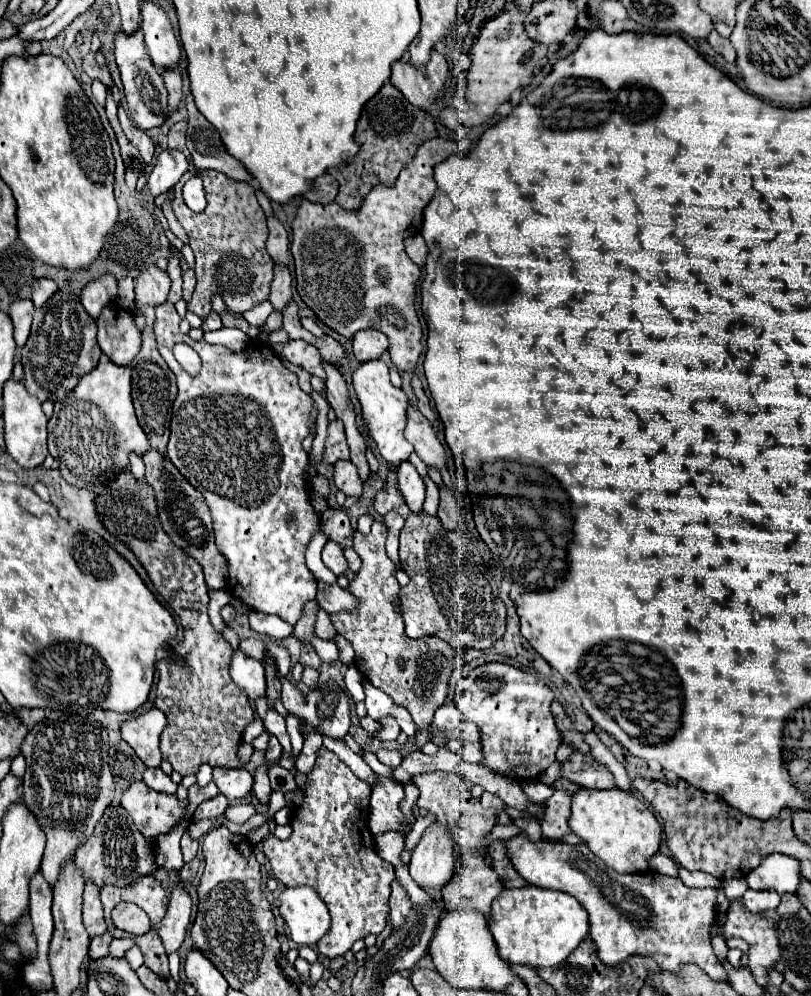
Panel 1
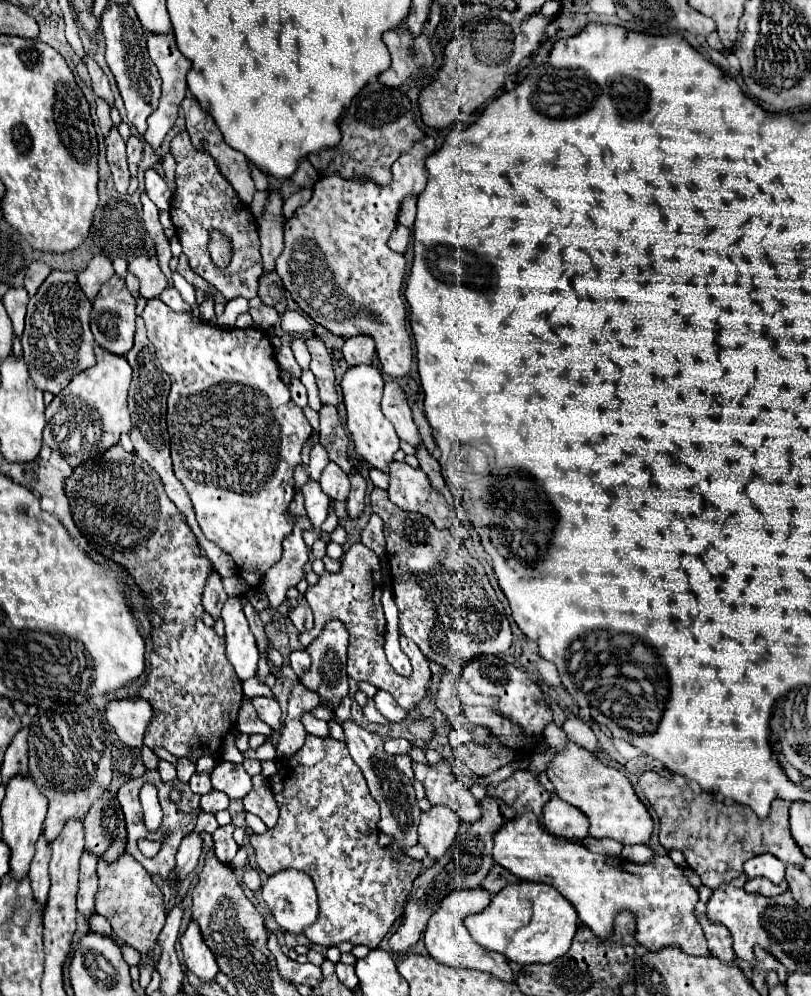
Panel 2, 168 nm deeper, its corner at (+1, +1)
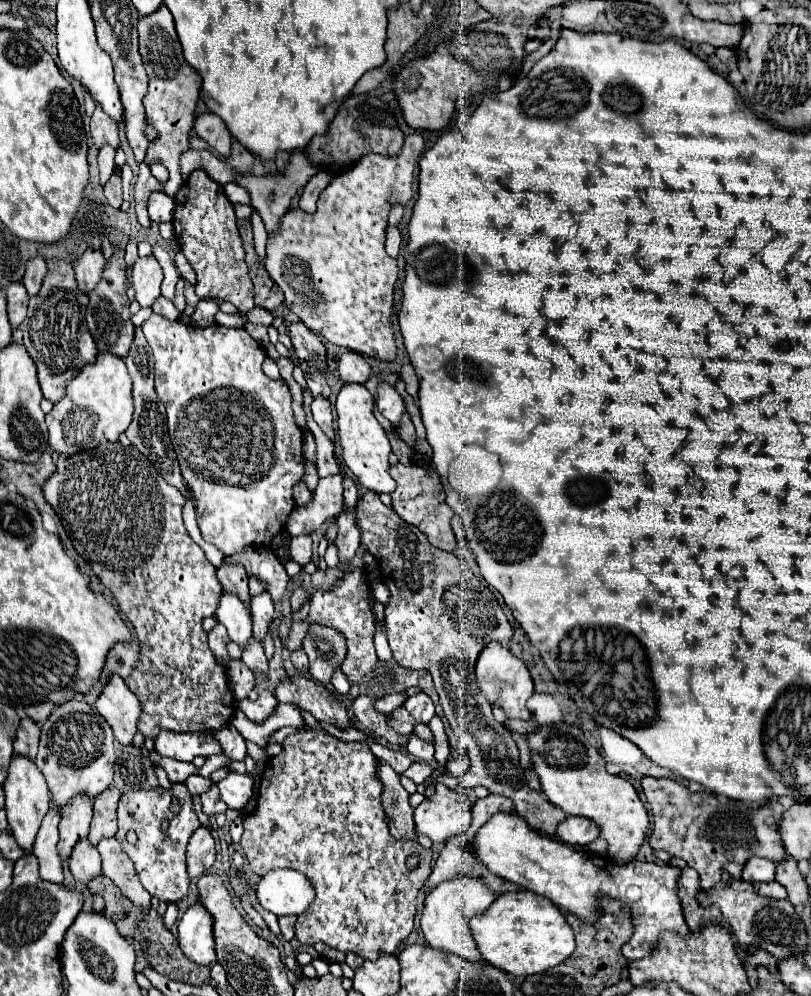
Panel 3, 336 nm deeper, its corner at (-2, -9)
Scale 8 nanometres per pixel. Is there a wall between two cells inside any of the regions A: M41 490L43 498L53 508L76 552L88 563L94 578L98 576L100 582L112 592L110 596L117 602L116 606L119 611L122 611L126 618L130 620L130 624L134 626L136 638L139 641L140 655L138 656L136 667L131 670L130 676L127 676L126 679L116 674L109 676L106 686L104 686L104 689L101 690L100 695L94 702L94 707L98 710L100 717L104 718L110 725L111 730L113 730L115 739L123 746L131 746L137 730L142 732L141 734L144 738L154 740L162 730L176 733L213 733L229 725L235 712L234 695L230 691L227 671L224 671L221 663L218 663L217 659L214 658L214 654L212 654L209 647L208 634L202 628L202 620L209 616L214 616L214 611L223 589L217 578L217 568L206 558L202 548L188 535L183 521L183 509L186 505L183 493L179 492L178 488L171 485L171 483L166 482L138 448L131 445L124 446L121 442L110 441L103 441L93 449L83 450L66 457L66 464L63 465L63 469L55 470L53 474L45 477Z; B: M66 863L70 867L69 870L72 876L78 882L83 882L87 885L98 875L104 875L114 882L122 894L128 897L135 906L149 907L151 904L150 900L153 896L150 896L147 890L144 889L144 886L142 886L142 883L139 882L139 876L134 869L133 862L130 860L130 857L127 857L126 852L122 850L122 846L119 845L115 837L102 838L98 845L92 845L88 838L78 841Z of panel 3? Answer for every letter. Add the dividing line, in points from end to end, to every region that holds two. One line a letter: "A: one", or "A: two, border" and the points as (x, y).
A: two, border (125, 679), (124, 682), (127, 688), (141, 705), (141, 712), (136, 722), (137, 729)
B: two, border (96, 845), (95, 848), (100, 857), (101, 874)

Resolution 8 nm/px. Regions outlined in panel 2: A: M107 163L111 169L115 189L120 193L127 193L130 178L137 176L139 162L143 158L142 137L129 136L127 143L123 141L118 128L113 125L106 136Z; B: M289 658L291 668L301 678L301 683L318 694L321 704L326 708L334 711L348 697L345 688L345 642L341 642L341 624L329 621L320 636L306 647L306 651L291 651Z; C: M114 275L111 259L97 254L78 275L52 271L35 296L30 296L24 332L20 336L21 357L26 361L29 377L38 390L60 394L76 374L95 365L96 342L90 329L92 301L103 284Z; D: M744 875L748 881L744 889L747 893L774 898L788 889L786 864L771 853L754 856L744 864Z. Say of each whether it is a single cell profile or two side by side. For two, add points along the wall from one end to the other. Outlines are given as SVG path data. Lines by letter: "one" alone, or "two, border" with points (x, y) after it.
A: two, border (126, 143), (127, 166), (131, 176)
B: two, border (306, 651), (311, 664), (301, 677)
C: two, border (77, 275), (76, 279), (80, 289), (91, 301)
D: two, border (748, 880), (753, 877), (766, 877), (774, 883), (784, 883)

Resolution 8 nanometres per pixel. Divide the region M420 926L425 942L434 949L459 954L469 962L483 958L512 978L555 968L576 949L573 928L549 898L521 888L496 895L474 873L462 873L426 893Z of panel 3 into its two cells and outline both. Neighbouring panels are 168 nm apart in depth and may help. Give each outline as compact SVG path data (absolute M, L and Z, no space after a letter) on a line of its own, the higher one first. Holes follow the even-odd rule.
M462 873L450 881L441 882L426 893L420 916L420 926L424 933L425 942L434 949L443 950L443 953L456 953L459 957L469 959L469 962L480 960L480 955L472 933L469 921L475 915L486 911L496 901L494 893L478 875Z
M521 888L497 895L486 911L471 918L469 928L480 958L512 978L555 968L576 949L574 931L565 913L546 896Z

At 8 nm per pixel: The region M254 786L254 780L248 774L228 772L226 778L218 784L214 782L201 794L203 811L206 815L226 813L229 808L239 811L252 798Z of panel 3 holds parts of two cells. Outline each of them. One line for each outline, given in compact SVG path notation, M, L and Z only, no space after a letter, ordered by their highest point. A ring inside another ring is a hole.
M228 772L226 778L220 780L219 795L221 800L232 810L241 810L252 798L254 780L248 774Z
M217 783L211 784L210 789L208 789L204 794L201 794L201 803L203 811L206 815L215 815L219 813L226 813L228 806L221 800L219 795L219 786Z

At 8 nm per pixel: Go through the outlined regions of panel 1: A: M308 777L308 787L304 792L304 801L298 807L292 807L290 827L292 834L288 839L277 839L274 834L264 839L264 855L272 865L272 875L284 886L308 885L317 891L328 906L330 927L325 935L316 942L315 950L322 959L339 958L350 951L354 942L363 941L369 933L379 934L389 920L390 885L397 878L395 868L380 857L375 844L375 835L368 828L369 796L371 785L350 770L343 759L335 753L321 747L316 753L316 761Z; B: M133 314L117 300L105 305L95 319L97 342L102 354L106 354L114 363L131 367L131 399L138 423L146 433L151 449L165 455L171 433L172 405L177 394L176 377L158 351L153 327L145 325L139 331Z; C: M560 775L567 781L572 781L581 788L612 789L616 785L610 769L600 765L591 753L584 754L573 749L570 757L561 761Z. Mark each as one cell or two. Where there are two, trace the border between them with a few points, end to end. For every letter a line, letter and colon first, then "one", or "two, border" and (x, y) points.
A: one
B: two, border (141, 331), (139, 350), (129, 365)
C: one

